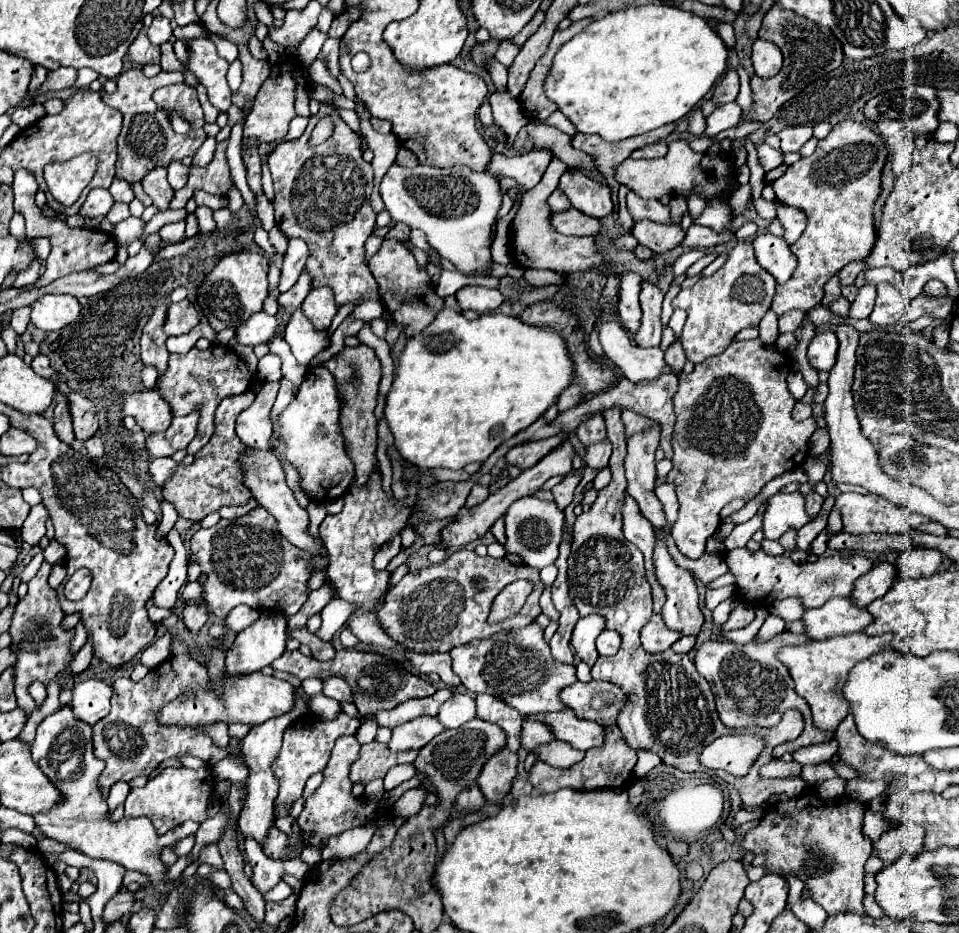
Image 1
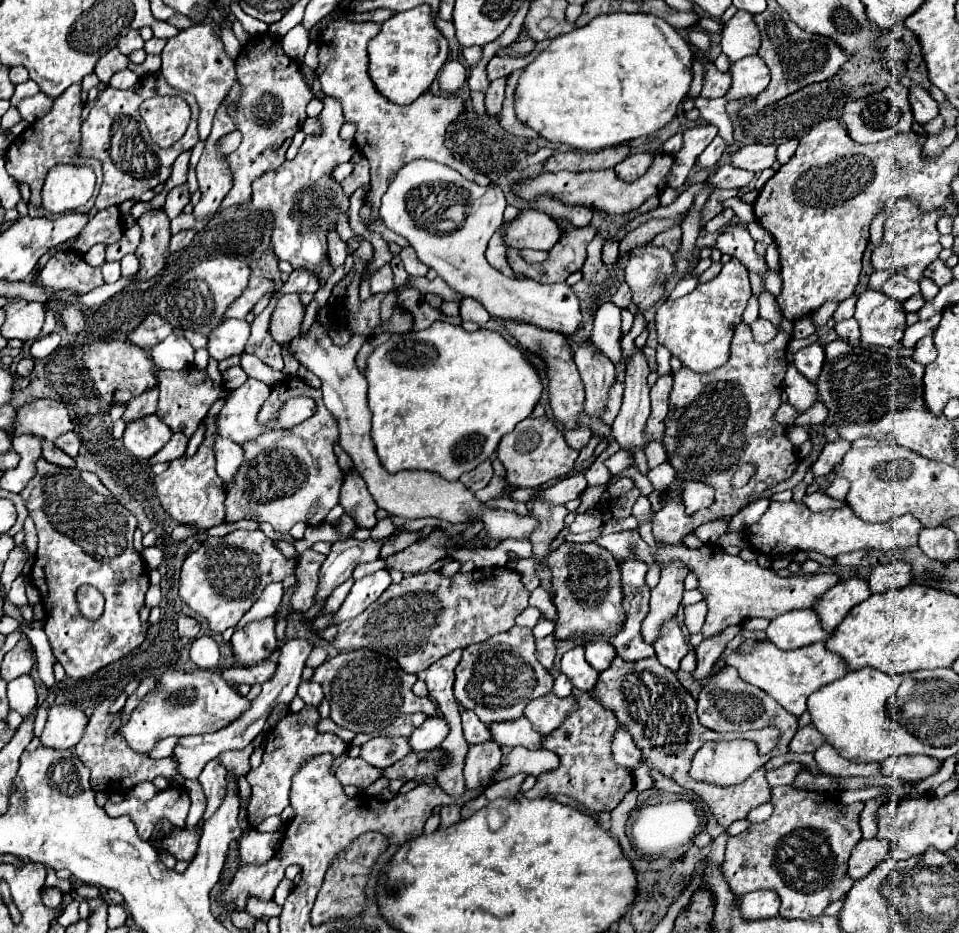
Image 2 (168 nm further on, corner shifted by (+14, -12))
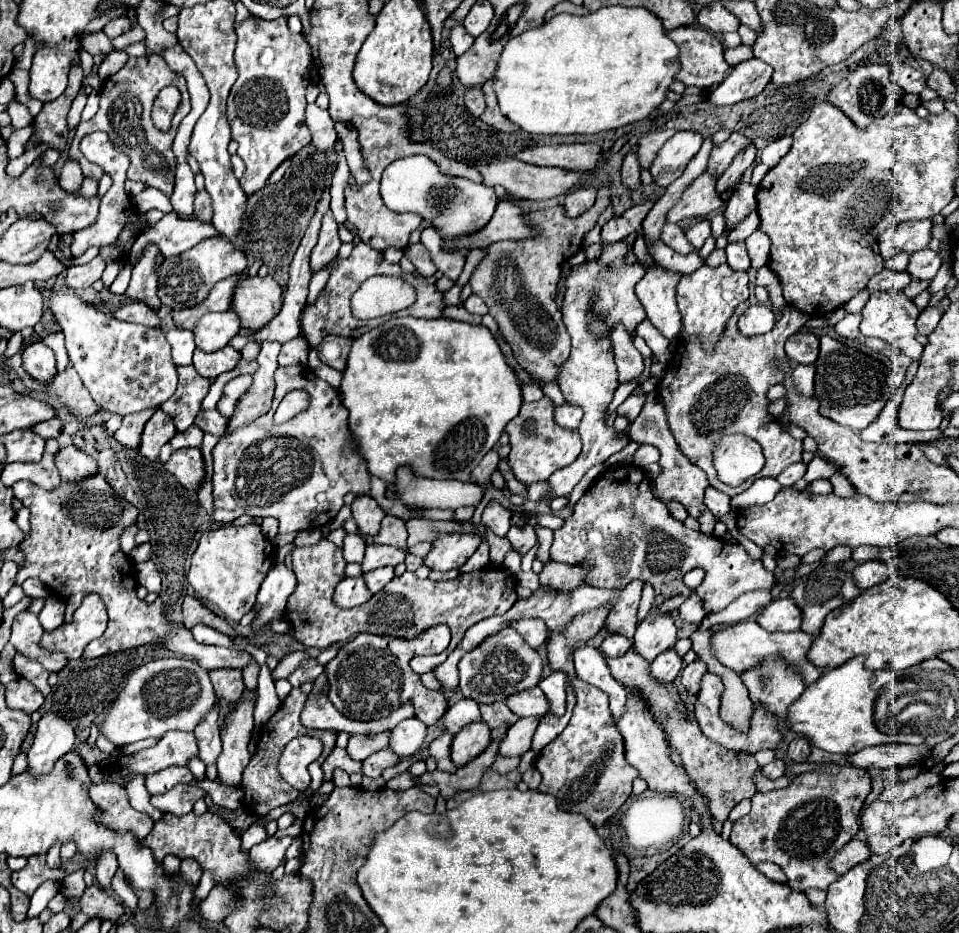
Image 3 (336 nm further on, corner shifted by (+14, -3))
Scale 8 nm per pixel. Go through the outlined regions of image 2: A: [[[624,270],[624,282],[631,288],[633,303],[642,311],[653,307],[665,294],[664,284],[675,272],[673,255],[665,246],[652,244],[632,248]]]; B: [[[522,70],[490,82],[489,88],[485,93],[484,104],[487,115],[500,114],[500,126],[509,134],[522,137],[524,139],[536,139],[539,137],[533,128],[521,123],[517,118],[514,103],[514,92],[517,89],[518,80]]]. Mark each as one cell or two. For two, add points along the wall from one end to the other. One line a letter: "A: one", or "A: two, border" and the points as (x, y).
A: one
B: two, border (508, 77), (503, 95), (500, 113)

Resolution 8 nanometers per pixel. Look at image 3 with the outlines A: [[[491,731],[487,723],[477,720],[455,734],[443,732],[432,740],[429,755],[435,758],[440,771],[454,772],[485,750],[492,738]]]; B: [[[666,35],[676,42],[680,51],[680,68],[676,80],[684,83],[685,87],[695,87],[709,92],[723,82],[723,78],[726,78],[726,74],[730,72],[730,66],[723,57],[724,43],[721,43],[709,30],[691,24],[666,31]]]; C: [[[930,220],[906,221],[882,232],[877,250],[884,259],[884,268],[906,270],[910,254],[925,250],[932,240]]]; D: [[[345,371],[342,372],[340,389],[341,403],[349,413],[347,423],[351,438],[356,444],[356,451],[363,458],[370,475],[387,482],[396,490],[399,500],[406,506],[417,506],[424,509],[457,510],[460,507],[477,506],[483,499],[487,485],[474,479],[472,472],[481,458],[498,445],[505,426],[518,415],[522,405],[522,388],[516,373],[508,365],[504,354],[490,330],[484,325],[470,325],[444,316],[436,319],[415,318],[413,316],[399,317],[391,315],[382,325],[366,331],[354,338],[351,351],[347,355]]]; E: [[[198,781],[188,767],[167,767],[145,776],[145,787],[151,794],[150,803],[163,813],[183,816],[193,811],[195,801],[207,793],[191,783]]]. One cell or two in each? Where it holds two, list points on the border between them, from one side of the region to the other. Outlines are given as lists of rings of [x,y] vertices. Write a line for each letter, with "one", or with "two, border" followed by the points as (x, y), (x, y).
A: two, border (453, 734), (449, 750), (450, 758), (457, 767)
B: one
C: two, border (909, 254), (905, 251), (900, 251), (884, 260)
D: two, border (390, 485), (396, 479), (396, 472), (406, 466), (416, 475), (468, 481), (484, 491)
E: two, border (190, 784), (177, 783), (170, 789), (152, 796)

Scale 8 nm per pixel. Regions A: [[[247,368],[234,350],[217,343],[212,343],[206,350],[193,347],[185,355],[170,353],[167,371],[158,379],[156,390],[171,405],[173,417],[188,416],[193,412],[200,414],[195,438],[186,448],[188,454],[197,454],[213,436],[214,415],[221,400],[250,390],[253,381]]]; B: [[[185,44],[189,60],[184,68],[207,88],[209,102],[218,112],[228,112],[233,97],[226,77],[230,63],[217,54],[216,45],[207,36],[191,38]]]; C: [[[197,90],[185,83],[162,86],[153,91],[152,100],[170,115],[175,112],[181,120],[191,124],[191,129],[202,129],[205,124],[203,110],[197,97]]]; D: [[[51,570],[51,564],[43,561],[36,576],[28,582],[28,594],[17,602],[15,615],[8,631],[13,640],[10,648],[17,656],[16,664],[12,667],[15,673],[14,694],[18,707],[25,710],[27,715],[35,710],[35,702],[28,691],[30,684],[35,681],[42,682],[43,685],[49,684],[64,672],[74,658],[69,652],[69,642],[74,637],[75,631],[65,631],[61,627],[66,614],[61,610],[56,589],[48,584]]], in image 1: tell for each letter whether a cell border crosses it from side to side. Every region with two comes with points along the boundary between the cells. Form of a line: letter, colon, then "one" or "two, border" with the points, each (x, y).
A: one
B: one
C: one
D: one

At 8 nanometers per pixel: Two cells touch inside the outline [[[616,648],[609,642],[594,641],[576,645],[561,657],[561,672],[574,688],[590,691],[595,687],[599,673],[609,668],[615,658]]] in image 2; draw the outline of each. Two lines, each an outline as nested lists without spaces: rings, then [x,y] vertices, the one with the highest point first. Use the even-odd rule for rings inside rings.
[[[604,641],[590,642],[584,645],[584,649],[587,663],[599,673],[609,668],[613,658],[617,655],[616,648],[609,642]]]
[[[576,645],[561,657],[561,672],[567,676],[574,688],[590,691],[595,687],[599,672],[585,659],[584,645]]]

